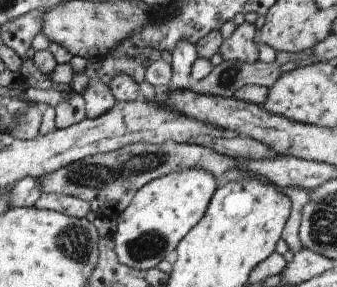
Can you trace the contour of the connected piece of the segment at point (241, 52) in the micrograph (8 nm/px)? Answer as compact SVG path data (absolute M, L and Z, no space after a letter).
M247 17L244 24L237 26L230 38L223 40L219 53L226 62L256 62L259 60L259 46L254 44L257 29L253 18Z

